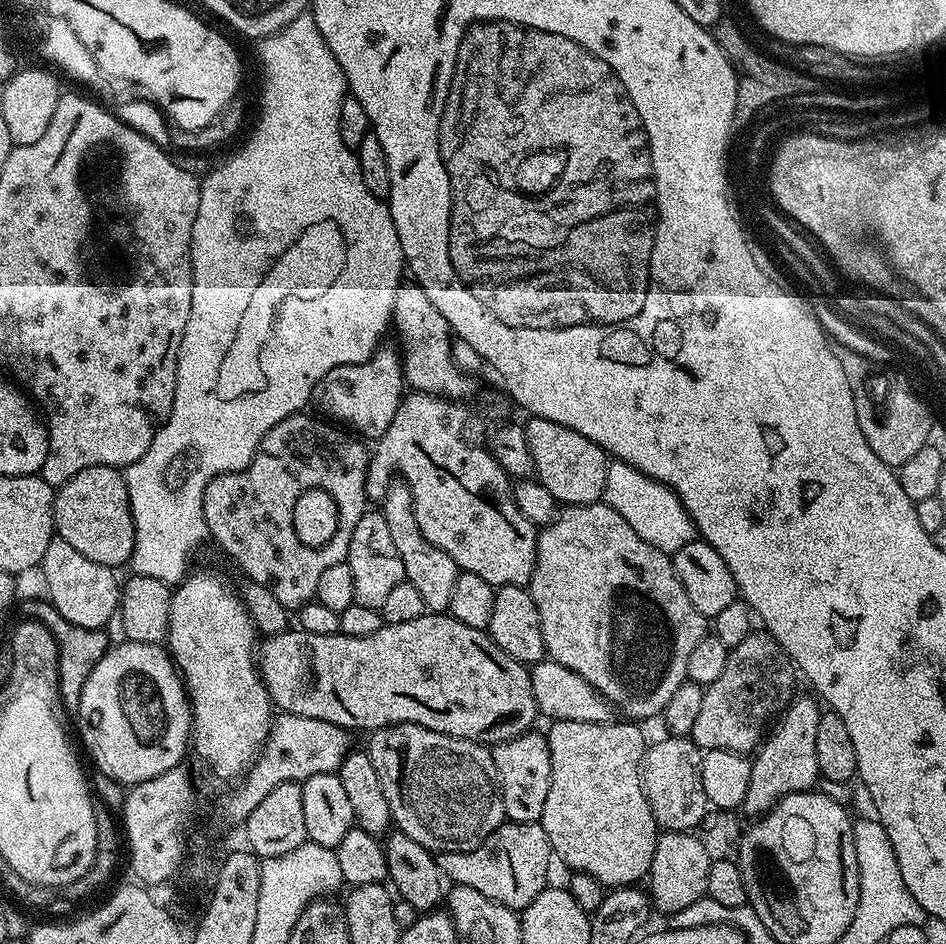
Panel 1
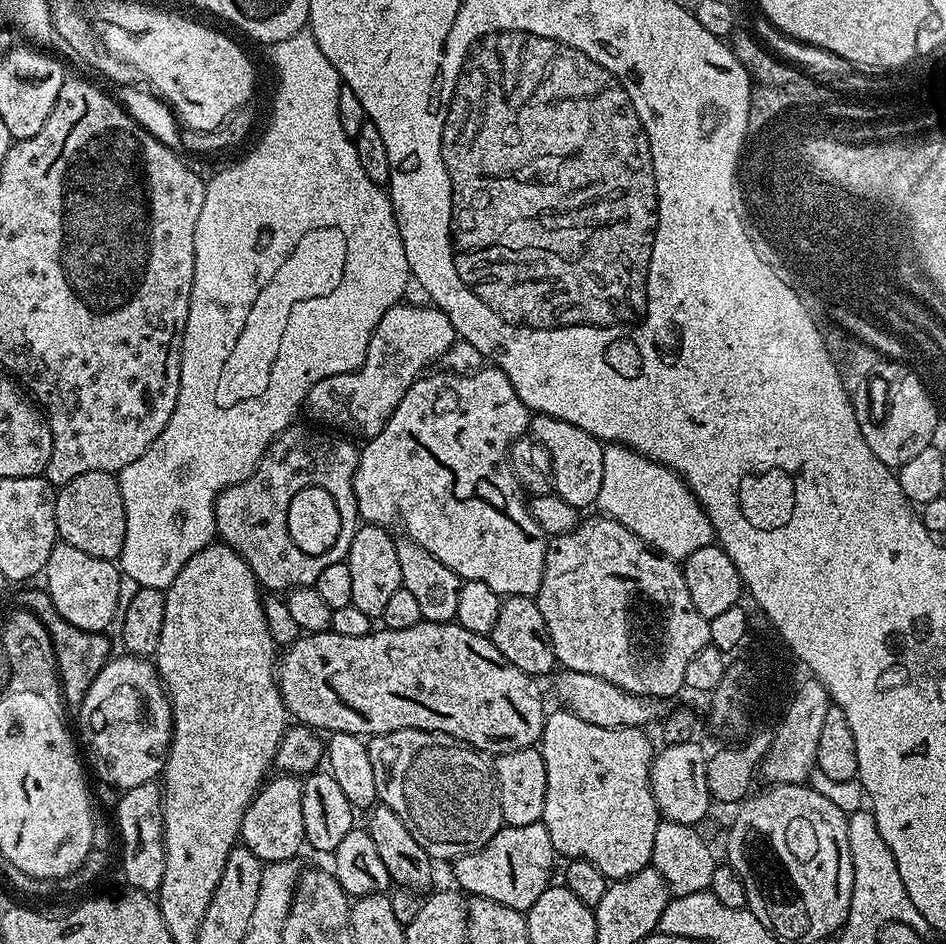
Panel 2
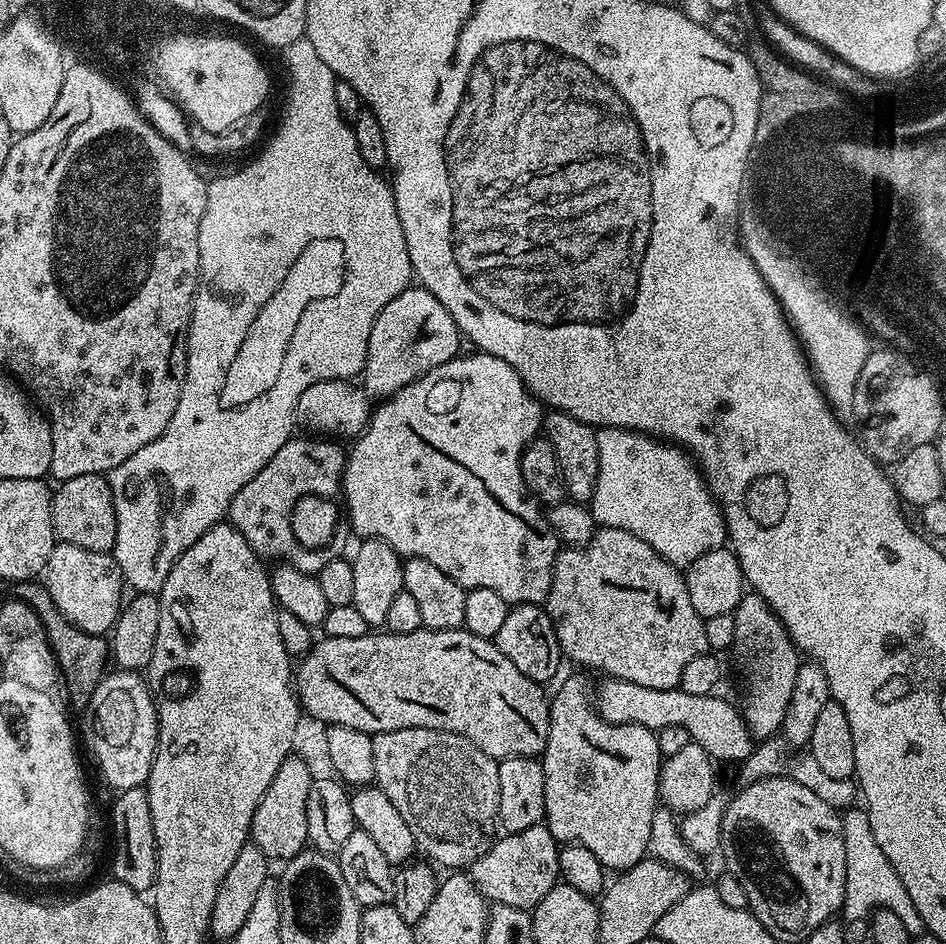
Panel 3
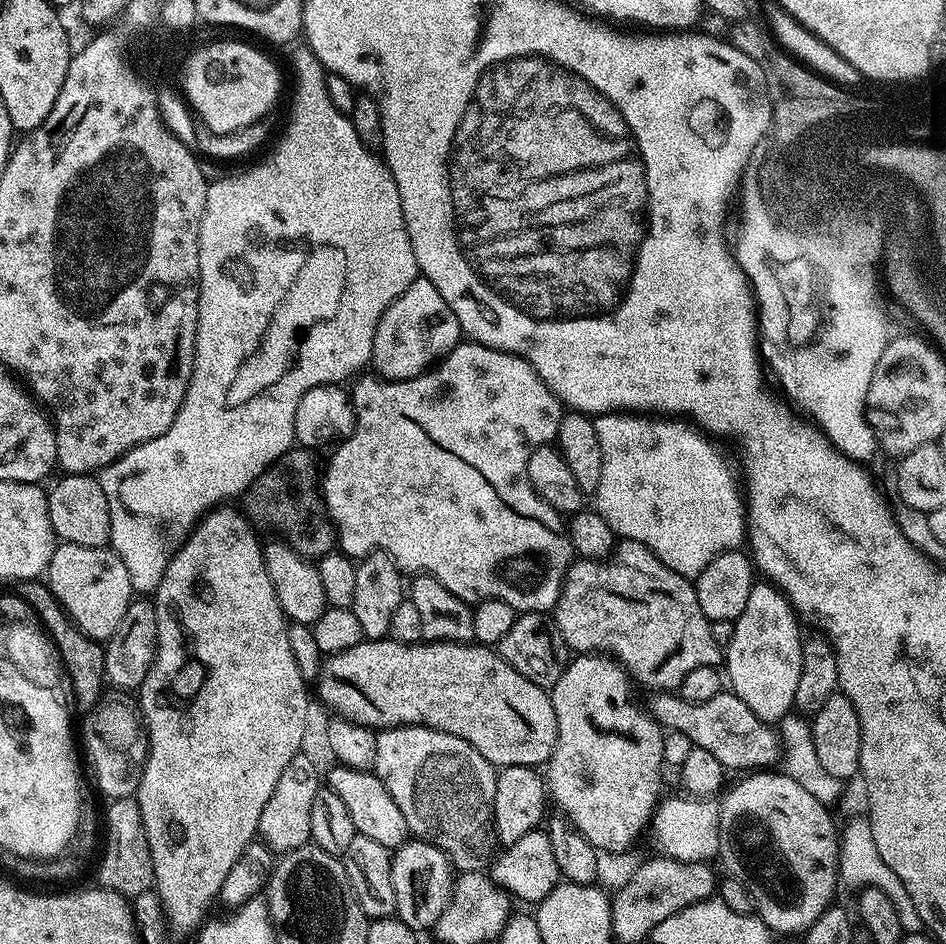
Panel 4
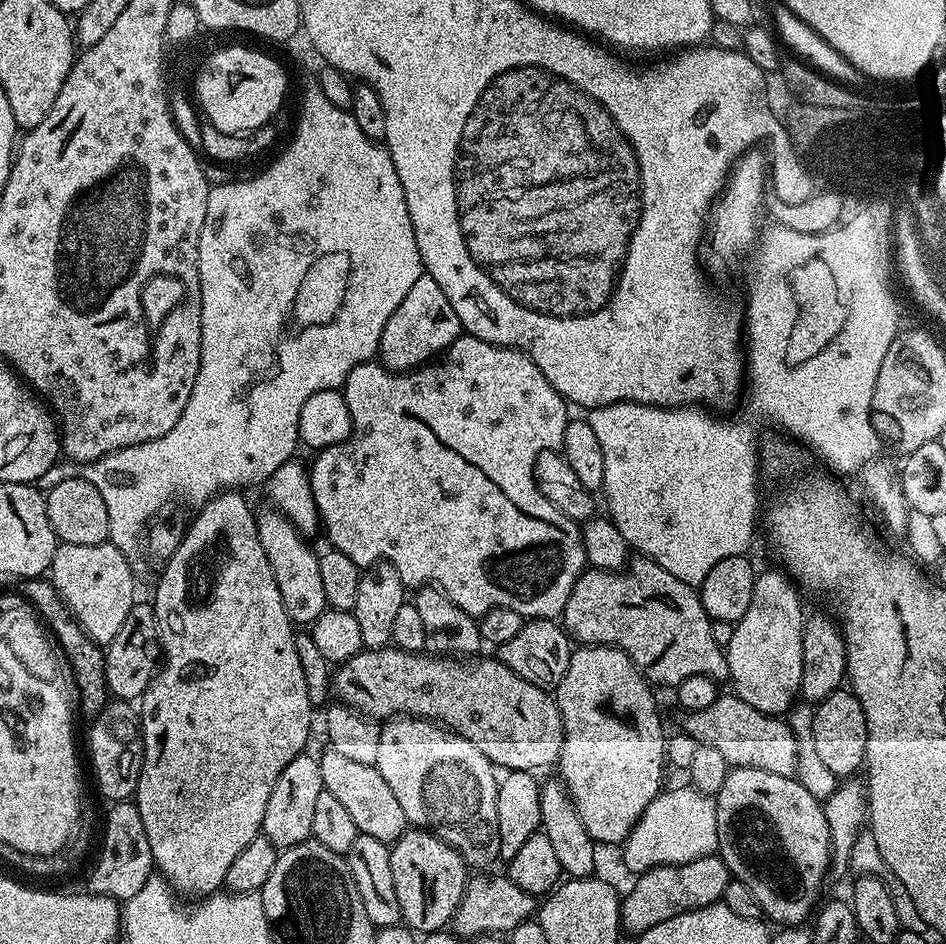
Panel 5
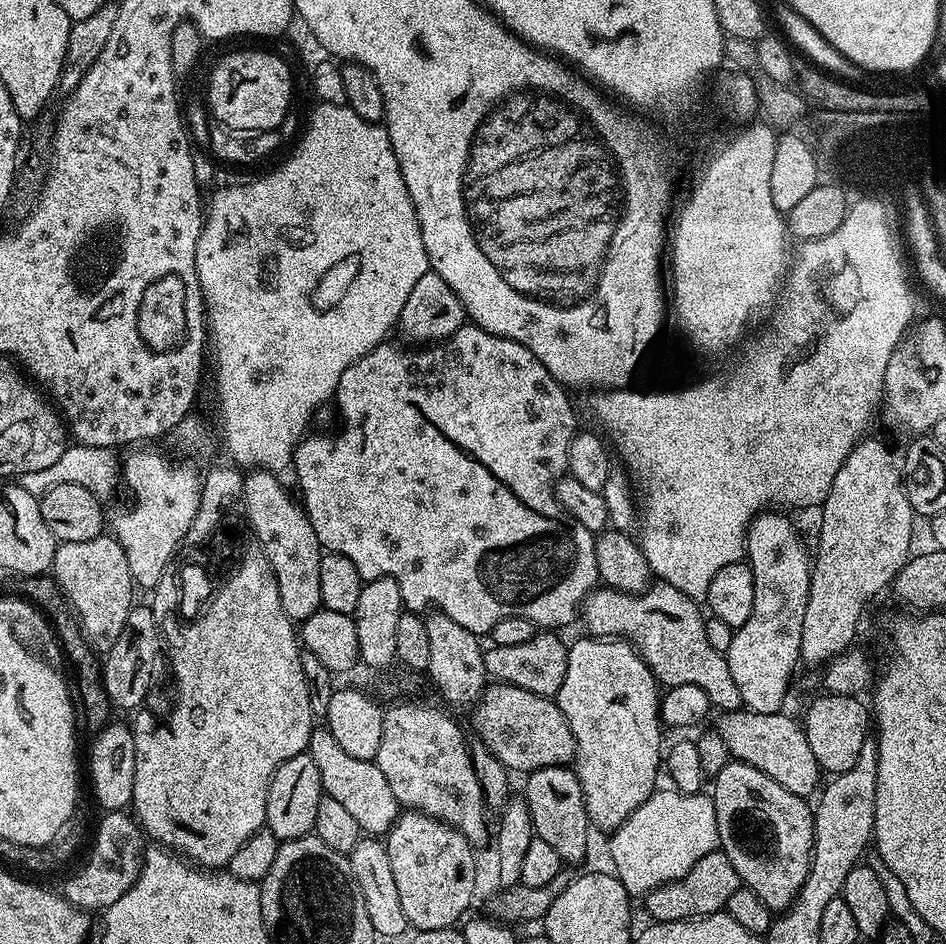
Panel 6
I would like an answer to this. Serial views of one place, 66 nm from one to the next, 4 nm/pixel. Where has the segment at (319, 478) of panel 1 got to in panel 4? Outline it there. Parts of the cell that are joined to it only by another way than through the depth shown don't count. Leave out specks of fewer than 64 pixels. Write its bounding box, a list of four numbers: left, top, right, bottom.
[242,447,338,558]

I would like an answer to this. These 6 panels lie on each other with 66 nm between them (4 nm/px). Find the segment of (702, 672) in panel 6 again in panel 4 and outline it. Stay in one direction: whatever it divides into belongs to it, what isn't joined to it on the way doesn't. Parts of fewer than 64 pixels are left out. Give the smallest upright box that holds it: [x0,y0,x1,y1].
[554,539,722,690]

